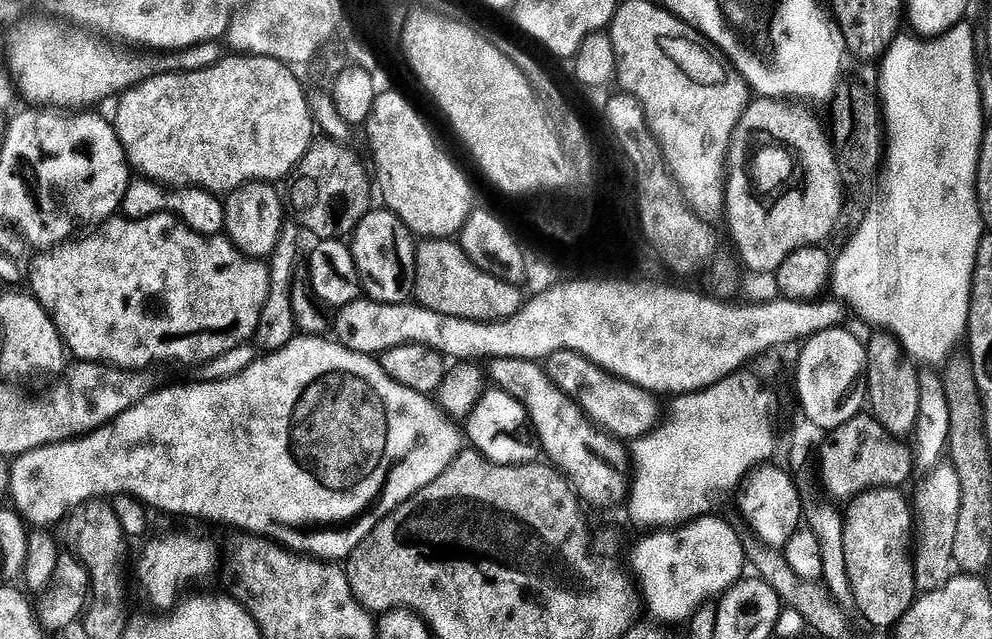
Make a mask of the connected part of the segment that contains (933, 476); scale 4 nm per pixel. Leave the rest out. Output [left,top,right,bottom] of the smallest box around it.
[912,461,961,593]

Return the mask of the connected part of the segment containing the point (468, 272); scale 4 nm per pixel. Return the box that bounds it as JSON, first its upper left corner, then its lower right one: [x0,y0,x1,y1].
[415,238,521,324]

